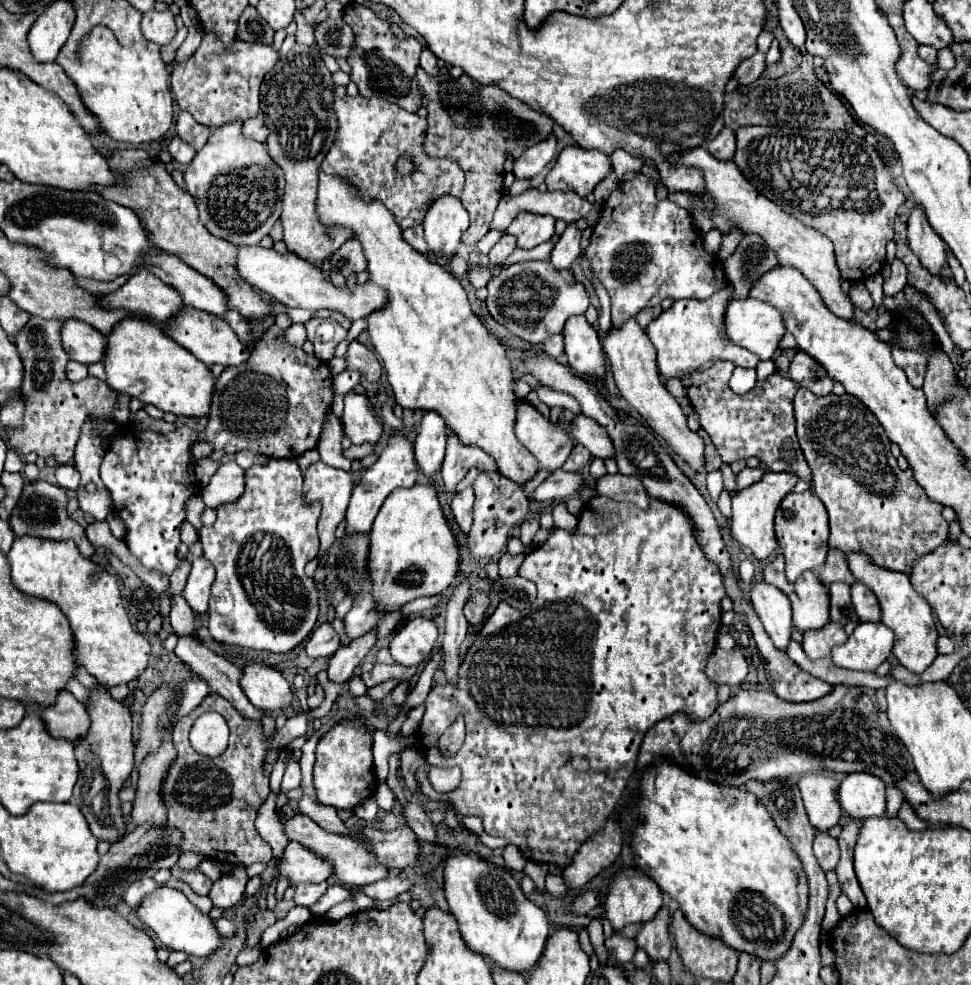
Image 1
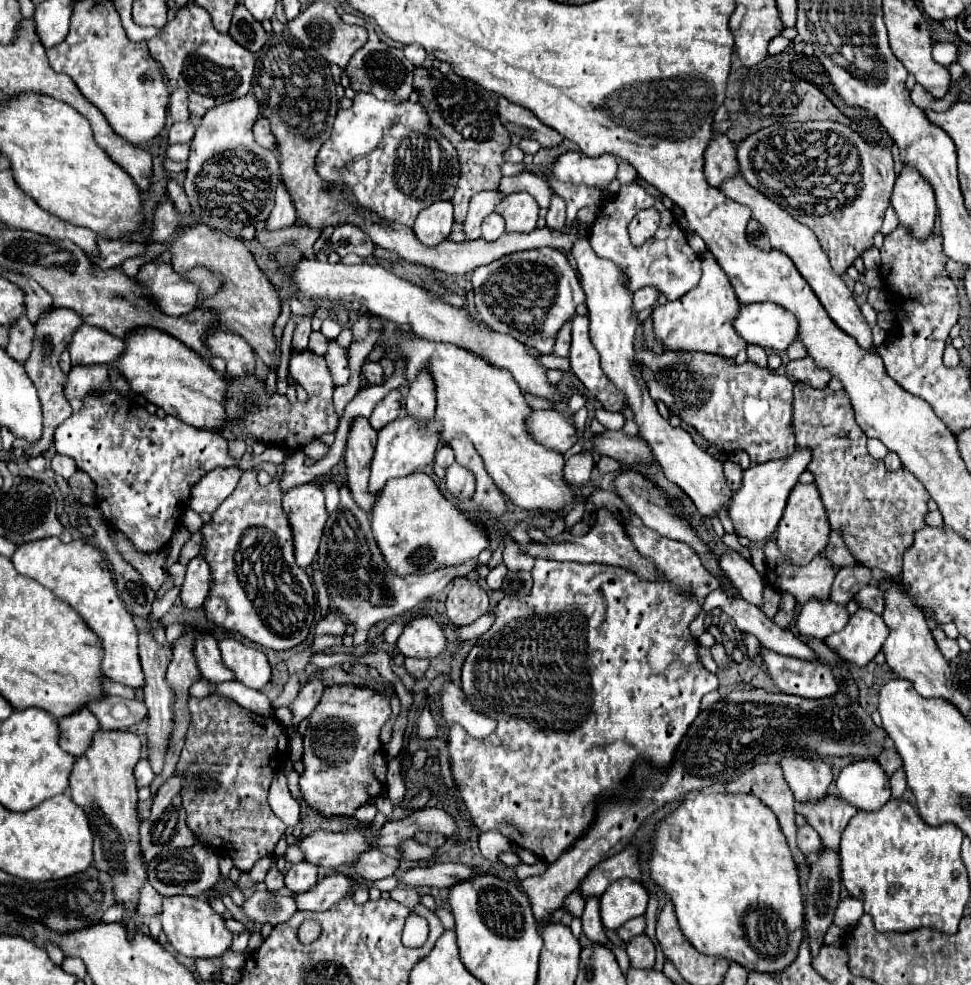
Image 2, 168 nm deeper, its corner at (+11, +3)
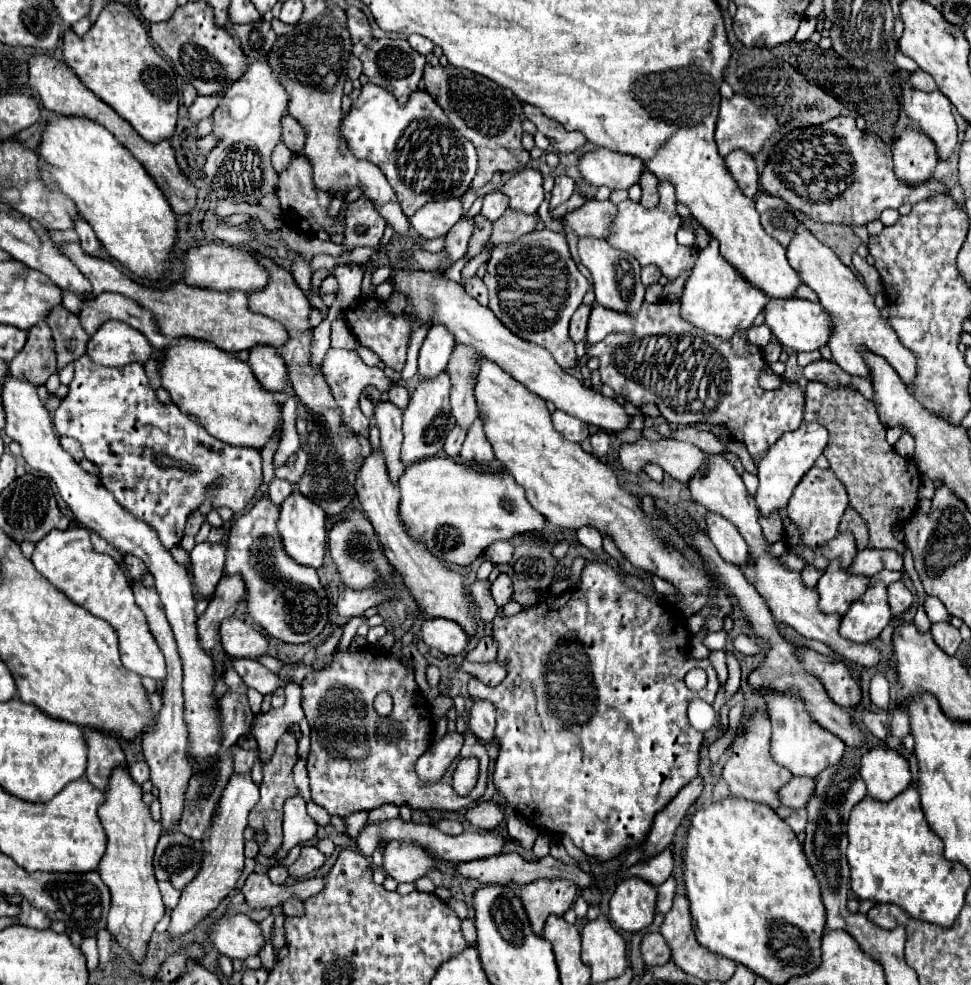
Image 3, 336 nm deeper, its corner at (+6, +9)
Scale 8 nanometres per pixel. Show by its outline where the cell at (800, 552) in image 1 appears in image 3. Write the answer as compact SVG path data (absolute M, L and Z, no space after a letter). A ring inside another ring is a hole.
M814 466L806 472L806 476L796 486L788 502L788 516L800 528L802 540L808 546L816 548L838 534L838 524L846 508L848 508L848 494L846 494L844 484L830 470L820 470Z

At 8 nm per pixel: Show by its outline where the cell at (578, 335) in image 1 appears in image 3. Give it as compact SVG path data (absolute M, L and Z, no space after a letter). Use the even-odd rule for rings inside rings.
M680 298L674 302L660 300L656 304L644 302L640 312L632 312L632 316L624 316L624 312L612 312L612 308L596 304L588 322L586 354L600 360L602 382L608 384L618 396L626 396L634 406L654 402L658 404L660 414L672 424L724 424L728 426L732 438L746 444L752 456L764 454L782 434L792 432L802 424L804 394L796 384L784 382L784 386L776 392L766 392L758 386L758 374L764 368L764 356L758 346L748 342L748 334L736 332L732 340L720 340L700 332L700 328L692 328L692 324L680 316Z

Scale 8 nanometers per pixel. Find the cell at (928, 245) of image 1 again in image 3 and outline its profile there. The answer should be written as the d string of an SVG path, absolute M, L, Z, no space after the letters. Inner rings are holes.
M906 128L898 136L892 146L892 154L896 176L908 184L926 182L938 164L936 146L932 140L914 128Z

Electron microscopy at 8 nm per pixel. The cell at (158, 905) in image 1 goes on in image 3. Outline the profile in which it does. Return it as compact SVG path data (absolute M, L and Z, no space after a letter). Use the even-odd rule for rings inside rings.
M224 914L218 918L210 930L210 938L218 952L230 960L246 960L248 956L258 956L266 942L260 924L244 914Z

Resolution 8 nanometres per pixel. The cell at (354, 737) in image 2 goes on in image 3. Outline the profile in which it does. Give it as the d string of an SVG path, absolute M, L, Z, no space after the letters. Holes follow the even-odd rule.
M362 646L356 652L350 650L336 650L334 660L326 664L322 670L310 672L302 682L302 708L310 722L312 734L312 748L308 756L308 776L310 776L310 788L312 788L312 800L322 806L332 816L350 816L354 812L370 812L382 804L394 804L404 806L408 804L410 810L462 810L474 804L486 790L488 784L488 752L482 744L474 740L474 744L464 744L458 758L448 766L442 780L436 784L424 784L416 776L416 760L428 750L432 744L432 732L434 732L434 716L424 700L416 700L420 694L420 688L414 678L414 668L404 666L398 658L380 652L372 646ZM380 692L388 692L394 700L394 708L388 716L380 716L374 710L374 698ZM464 756L478 756L480 760L480 776L478 784L472 794L458 796L454 794L450 780L456 764Z

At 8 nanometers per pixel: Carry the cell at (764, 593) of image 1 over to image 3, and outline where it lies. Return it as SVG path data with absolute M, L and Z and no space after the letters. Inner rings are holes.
M706 512L704 518L706 518L706 534L710 536L710 540L716 546L716 550L720 552L720 556L730 564L736 564L736 566L744 564L748 546L746 546L744 538L740 536L738 528L716 512Z

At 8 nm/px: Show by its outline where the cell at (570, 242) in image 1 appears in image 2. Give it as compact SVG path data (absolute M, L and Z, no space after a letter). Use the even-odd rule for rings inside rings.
M553 194L553 200L547 212L547 226L551 230L561 230L565 226L565 202L557 194Z

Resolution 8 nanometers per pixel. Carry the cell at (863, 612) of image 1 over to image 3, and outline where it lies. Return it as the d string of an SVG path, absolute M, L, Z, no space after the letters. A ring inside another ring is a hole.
M894 582L888 586L888 600L890 600L890 610L892 610L894 618L898 618L906 610L910 610L912 602L914 602L914 598L912 598L910 590L904 586L904 582Z

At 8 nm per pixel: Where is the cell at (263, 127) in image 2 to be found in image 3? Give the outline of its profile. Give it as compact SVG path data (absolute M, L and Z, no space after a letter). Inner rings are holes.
M284 116L282 120L282 142L292 150L292 152L302 152L304 148L304 128L296 122L292 116Z

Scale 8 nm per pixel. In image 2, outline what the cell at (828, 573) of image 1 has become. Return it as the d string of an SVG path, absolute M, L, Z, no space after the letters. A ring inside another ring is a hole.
M831 532L829 534L829 542L823 550L823 556L831 562L831 566L835 568L843 568L843 566L855 566L855 560L851 556L851 552L847 550L847 546L843 544L843 538L839 536L839 532Z

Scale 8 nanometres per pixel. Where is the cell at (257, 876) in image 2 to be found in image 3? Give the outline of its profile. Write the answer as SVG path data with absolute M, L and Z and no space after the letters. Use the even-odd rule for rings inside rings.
M300 796L288 798L284 804L284 844L276 852L276 860L282 862L290 848L312 840L316 836L316 830L318 824L308 816L306 800L302 800Z

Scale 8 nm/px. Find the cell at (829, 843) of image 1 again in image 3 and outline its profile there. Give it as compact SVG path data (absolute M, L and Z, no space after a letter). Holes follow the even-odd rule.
M798 808L798 810L794 810L794 812L790 812L786 818L784 818L784 822L788 822L788 826L798 834L798 832L804 832L804 828L806 828L806 810L804 808Z

